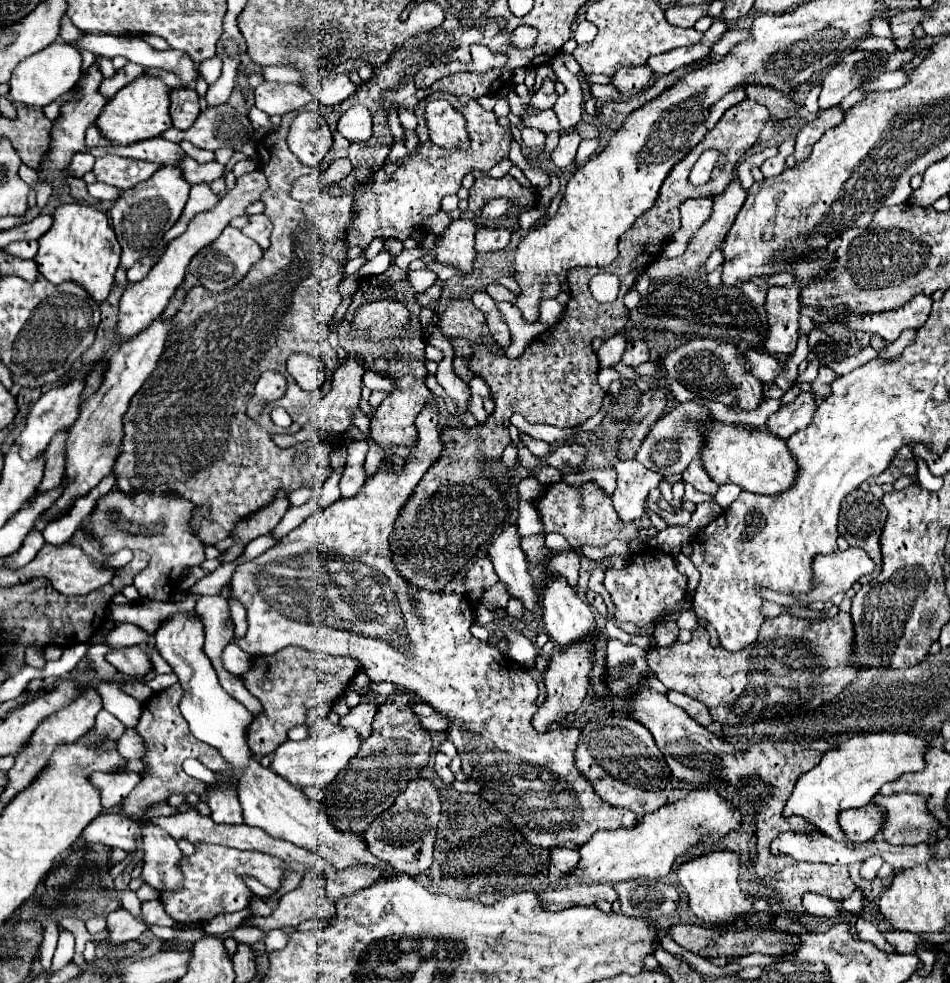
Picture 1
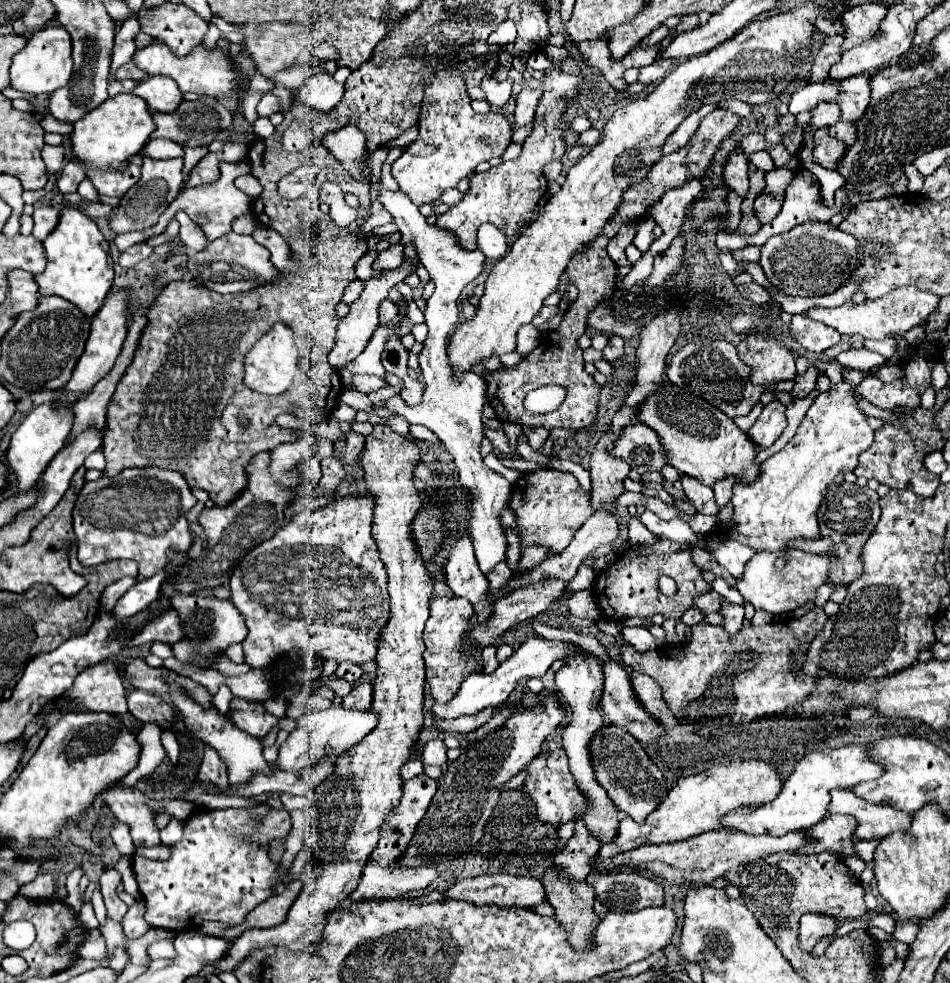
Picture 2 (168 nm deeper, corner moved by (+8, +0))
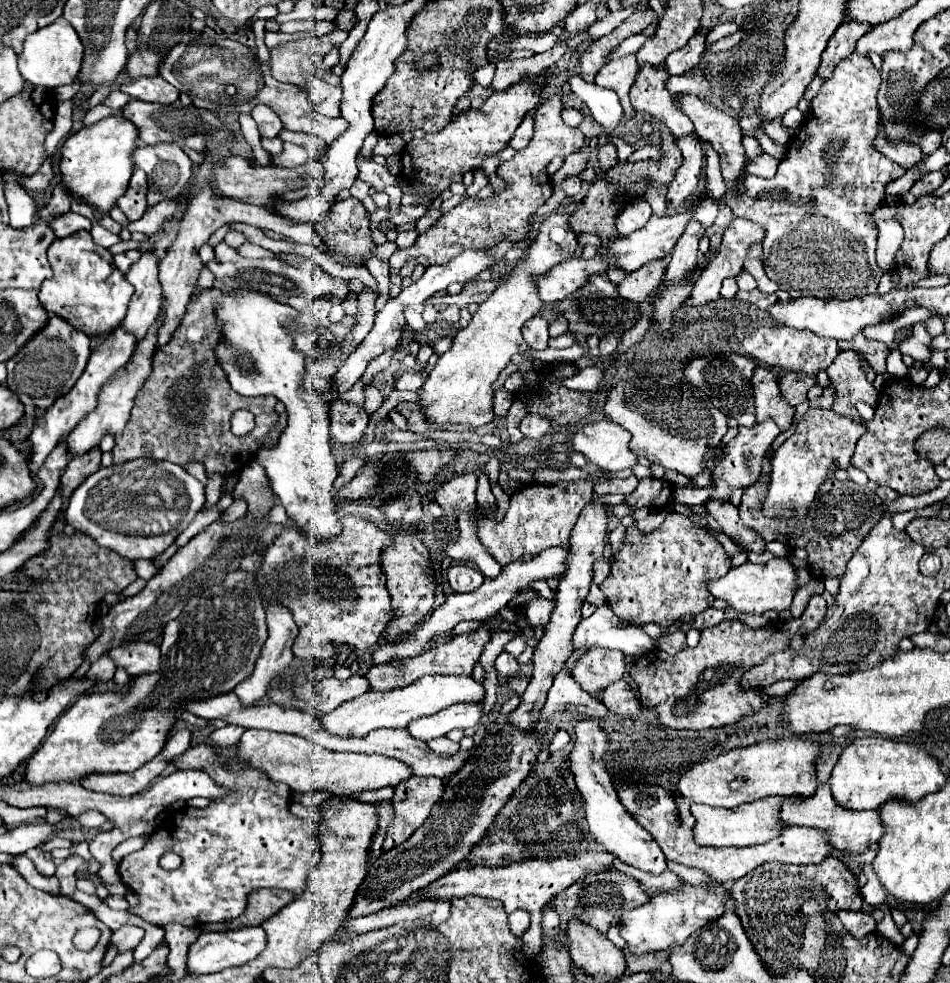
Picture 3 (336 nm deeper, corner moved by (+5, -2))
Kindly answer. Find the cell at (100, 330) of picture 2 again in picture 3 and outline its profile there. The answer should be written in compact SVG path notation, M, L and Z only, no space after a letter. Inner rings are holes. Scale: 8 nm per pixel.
M153 252L141 254L141 258L127 272L127 280L135 286L135 292L129 302L125 326L133 326L133 330L137 330L137 340L141 340L141 334L149 330L149 322L153 322L161 310L163 292L157 276L159 258Z

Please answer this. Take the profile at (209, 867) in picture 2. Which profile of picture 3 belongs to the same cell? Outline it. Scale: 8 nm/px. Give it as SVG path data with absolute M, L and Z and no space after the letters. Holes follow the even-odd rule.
M209 744L189 746L183 754L173 758L177 770L201 770L228 792L223 798L213 798L207 808L187 806L173 812L167 822L157 826L157 830L149 836L141 850L125 856L119 862L121 882L139 896L139 904L133 908L133 914L143 918L145 922L155 926L165 926L169 922L179 922L183 926L201 926L237 918L241 912L245 912L247 894L257 888L289 890L291 894L295 894L295 898L305 892L309 870L317 866L321 857L317 824L289 812L289 786L273 782L265 776L265 772L251 770L249 766L241 766L241 770L233 774L229 772L229 762L231 758L219 756ZM163 852L179 854L183 858L181 868L173 872L163 870L159 866Z

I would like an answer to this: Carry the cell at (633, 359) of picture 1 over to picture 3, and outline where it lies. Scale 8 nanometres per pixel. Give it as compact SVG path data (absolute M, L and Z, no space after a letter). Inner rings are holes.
M613 334L603 336L601 342L599 342L599 352L601 352L601 356L611 356L611 354L615 352L617 344L619 344L619 338L615 338Z

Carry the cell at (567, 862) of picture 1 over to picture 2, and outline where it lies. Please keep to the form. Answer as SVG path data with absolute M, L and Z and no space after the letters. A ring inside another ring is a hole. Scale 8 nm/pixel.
M550 866L542 878L542 886L546 888L548 896L550 896L550 904L556 908L556 918L560 920L560 924L564 924L566 932L570 932L570 944L574 944L574 948L584 948L586 940L590 940L590 932L594 932L594 920L596 914L592 910L594 904L594 888L590 888L588 882L578 882L574 878L570 878L562 868L558 866Z

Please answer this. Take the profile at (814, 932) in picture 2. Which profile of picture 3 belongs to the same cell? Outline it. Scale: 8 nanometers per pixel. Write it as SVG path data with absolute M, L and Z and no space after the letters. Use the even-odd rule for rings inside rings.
M839 910L837 912L843 926L855 936L855 938L865 938L867 934L871 934L875 930L877 920L863 910Z

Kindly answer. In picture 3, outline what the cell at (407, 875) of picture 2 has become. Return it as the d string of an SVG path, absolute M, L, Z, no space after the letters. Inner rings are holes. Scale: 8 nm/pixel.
M577 852L565 858L557 860L527 860L509 864L503 868L489 868L489 866L473 866L473 868L461 868L455 872L445 874L445 878L439 878L429 888L425 888L421 894L423 898L437 898L437 900L451 900L455 896L483 896L483 898L495 898L501 900L505 906L505 912L511 914L517 908L523 908L530 912L530 926L522 936L523 946L521 955L529 959L539 956L543 945L541 920L543 906L553 898L553 894L559 894L577 878L583 878L585 874L597 874L597 870L613 870L613 854L607 852Z

